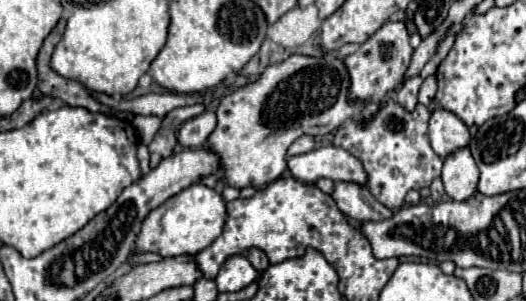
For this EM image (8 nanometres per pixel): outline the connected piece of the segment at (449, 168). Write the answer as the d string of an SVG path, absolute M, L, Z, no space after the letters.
M469 148L457 150L445 158L441 180L445 184L445 192L451 200L465 202L465 198L471 198L475 194L479 170L473 162Z

